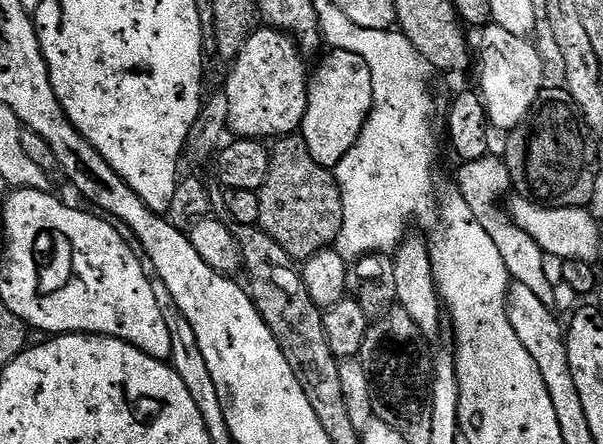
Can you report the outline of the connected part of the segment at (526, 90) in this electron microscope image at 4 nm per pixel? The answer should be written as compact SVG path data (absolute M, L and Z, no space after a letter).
M492 23L480 30L481 35L481 86L479 92L490 126L494 130L514 129L531 111L531 103L541 93L545 81L545 65L541 62L541 53L532 44L530 38L511 35L503 27Z

